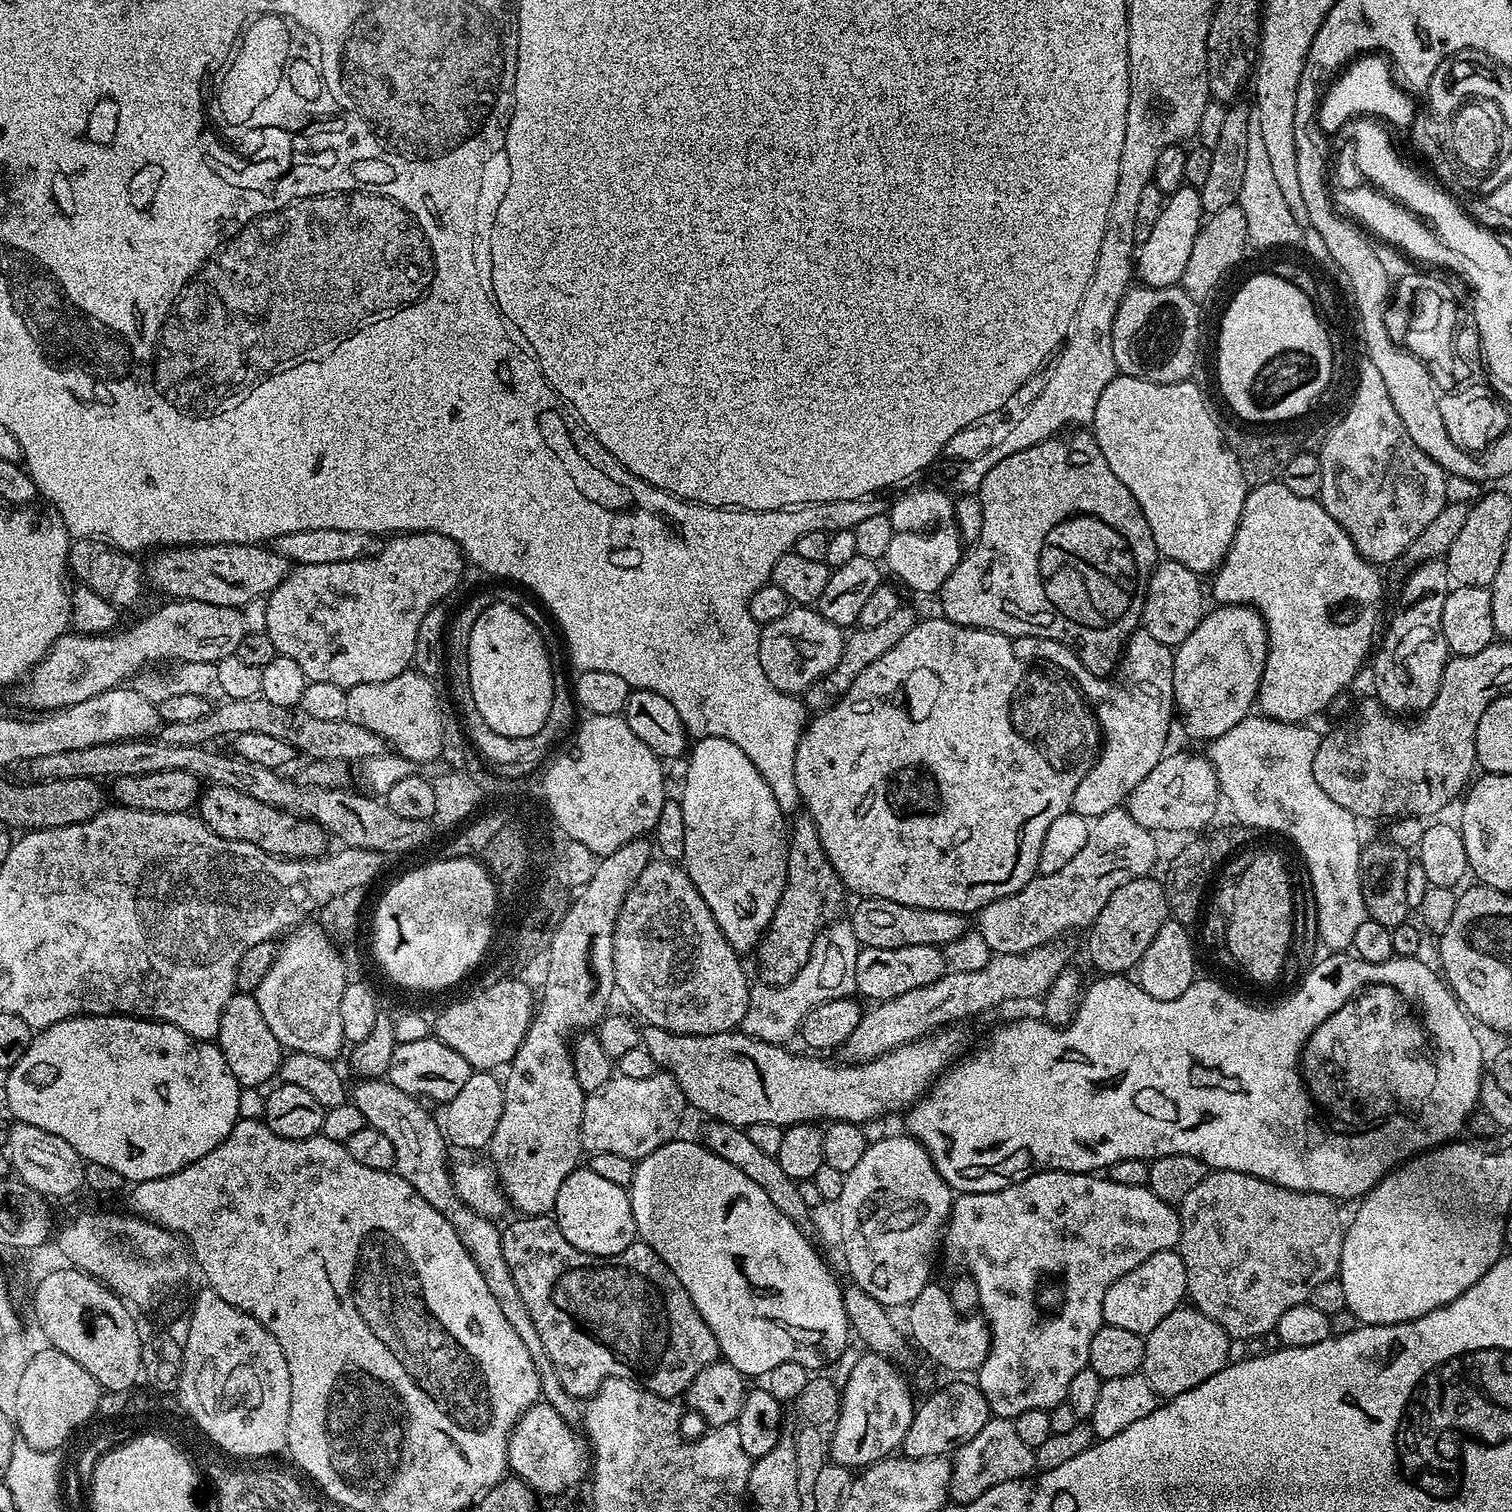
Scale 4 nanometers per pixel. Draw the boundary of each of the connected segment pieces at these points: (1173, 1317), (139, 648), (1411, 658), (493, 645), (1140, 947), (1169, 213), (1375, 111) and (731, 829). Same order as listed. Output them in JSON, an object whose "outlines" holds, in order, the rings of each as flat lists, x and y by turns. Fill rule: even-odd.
{"outlines":[[[1181,1306,1166,1314,1154,1330,1144,1337,1144,1367,1142,1375,1150,1382,1157,1397,1171,1398,1178,1394,1186,1394,1186,1390,1194,1390,1206,1378,1218,1374,1230,1363,1228,1356,1230,1337,1206,1314,1202,1314,1195,1306]],[[169,599,164,603,168,604,129,628,121,627,107,634,72,630,57,636,47,656,38,661,26,682,15,689,17,702,24,708,37,708,35,711,40,714,63,710,94,698,94,694,127,685,149,666,159,665,156,664,159,660,217,664,222,658,236,654,246,631,245,613,241,609,193,600]],[[1443,559,1425,560,1411,571,1400,588,1400,609,1393,614,1384,641,1382,636,1370,660,1375,699,1393,714,1419,714,1428,709,1442,686,1444,667,1450,659,1446,634,1442,634,1442,606,1450,591,1448,565]],[[494,602,478,614,478,622,474,622,474,630,470,630,466,675,470,678,474,706,490,730,506,738,530,738,542,730,550,714,553,690,551,662,541,630,536,629,531,618,523,616,514,605]],[[1151,875,1134,878,1126,886,1118,886,1102,906,1098,918,1087,929,1088,956,1100,974,1128,974,1139,965,1146,946,1154,942,1154,934,1162,930,1169,917,1164,885]],[[1185,186,1176,192,1167,193,1162,214,1158,214,1158,222,1154,222,1154,230,1150,230,1146,242,1138,245,1134,257,1135,279,1146,288,1179,285,1186,270,1186,261,1190,259,1190,250,1194,247,1194,238,1198,238,1201,223,1202,209,1197,189]],[[1366,54,1354,60,1332,81,1321,97,1317,112,1321,131,1334,134,1345,122,1357,116,1375,118,1404,130,1409,129,1417,119,1414,102,1408,96,1410,94,1398,82,1396,84,1391,71,1391,63,1380,54]],[[701,736,691,745,687,760,684,789,678,794,685,823,682,864,698,894,706,902,710,914,714,914,714,922,718,930,722,930,726,942,730,942,735,952,751,953,768,929,770,918,774,916,786,886,790,835,786,827,786,813,778,806,774,790,770,790,766,778,758,774,758,766,754,766,754,762,750,762,750,758,746,758,746,754,742,754,734,742,726,742,726,738]]]}

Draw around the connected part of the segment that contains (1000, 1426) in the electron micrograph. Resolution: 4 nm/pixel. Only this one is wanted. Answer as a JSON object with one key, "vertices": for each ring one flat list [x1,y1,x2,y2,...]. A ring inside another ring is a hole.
{"vertices":[[989,1418,986,1426,956,1449,952,1460,951,1499,957,1504,969,1504,974,1498,982,1498,986,1490,994,1486,1002,1486,1002,1482,1014,1482,1033,1475,1036,1468,1034,1449,1026,1446,1014,1431,1012,1420,1008,1418]]}

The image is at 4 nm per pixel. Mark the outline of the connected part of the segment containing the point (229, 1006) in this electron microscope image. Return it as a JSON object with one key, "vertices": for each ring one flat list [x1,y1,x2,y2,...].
{"vertices":[[232,993,230,1002,226,1002,226,1010,222,1010,214,1043,222,1058,226,1058,226,1066,230,1066,230,1074,234,1074,241,1088,260,1088,271,1076,273,1079,277,1075,282,1049,270,1026,266,1026,266,1018,262,1018,262,1010,258,1010,255,995]]}

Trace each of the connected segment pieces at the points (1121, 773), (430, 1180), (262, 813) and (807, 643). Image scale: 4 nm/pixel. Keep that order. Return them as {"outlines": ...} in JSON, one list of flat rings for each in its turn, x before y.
{"outlines":[[[1137,630,1128,637,1122,649,1117,669,1120,676,1116,684,1112,684,1112,694,1106,695,1108,688,1104,684,1092,680,1088,676,1090,670,1082,666,1082,662,1064,644,1054,642,1050,638,1034,638,1033,636,1017,636,1012,640,1014,654,1033,656,1035,661,1058,666,1063,672,1075,680,1080,691,1093,707,1100,724,1102,747,1096,763,1086,774,1086,778,1076,782,1072,795,1071,811,1080,816,1095,818,1110,810,1121,807,1128,796,1158,766,1158,762,1166,755,1164,748,1168,744,1168,731,1172,728,1174,718,1174,662,1173,649,1157,642,1148,632]],[[363,1078,355,1081,357,1084,350,1088,350,1103,361,1111,367,1127,374,1130,382,1130,386,1138,390,1138,391,1145,394,1146,394,1169,397,1176,401,1176,434,1210,438,1210,454,1226,458,1238,462,1240,462,1246,466,1246,466,1254,474,1260,474,1266,482,1272,482,1278,486,1280,486,1287,494,1298,498,1298,498,1306,502,1306,502,1314,506,1317,506,1322,514,1326,518,1338,522,1338,522,1346,530,1350,530,1358,534,1358,534,1366,540,1375,540,1391,543,1403,554,1406,558,1412,558,1418,562,1422,573,1426,579,1425,582,1420,582,1404,577,1397,572,1396,558,1382,558,1374,542,1346,542,1338,538,1338,538,1330,534,1330,534,1322,530,1322,530,1310,522,1302,518,1294,518,1286,514,1286,514,1278,510,1274,510,1266,506,1266,506,1258,502,1254,501,1229,495,1219,488,1219,482,1214,475,1213,470,1206,460,1200,452,1184,452,1173,450,1171,450,1161,448,1162,449,1145,445,1141,441,1125,437,1117,431,1112,422,1110,417,1097,406,1094,398,1090,386,1078,366,1080]],[[212,786,201,795,198,801,198,815,216,836,238,842,250,842,262,850,275,856,282,856,290,860,314,860,329,851,330,837,319,824,303,816,295,816,293,812,285,812,283,808,275,808,266,802,258,802,258,798,250,798,247,794,238,794,238,790]],[[812,606,789,607,778,622,763,625,760,630,762,670,779,692,803,694,815,680,820,680,838,666,846,636,834,622,826,622]]]}

